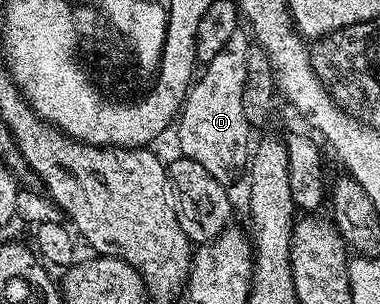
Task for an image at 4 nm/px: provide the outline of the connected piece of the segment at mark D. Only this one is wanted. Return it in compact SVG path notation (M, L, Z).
M242 30L234 32L232 38L228 38L228 46L224 46L224 50L220 50L220 54L216 54L216 58L205 61L203 68L206 69L203 70L202 77L200 77L200 72L197 79L191 83L186 99L182 101L181 109L176 117L179 148L177 151L183 156L192 158L192 162L200 162L200 166L204 166L204 170L208 170L208 174L212 174L212 178L216 178L224 185L229 185L230 180L236 179L241 172L243 175L252 155L252 139L250 140L252 129L244 118L244 102L242 101L248 50L251 46L251 41L248 36L246 40L244 32Z

